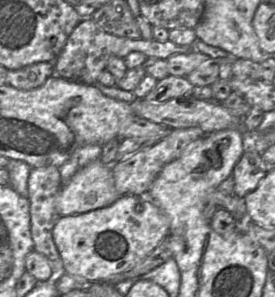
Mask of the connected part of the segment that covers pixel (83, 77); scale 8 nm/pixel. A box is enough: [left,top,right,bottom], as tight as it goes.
[54,18,193,85]

